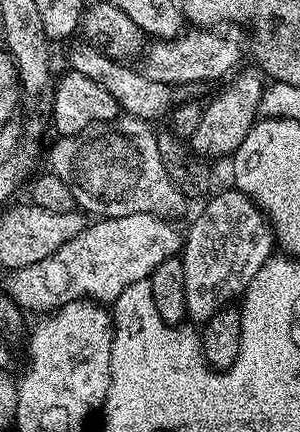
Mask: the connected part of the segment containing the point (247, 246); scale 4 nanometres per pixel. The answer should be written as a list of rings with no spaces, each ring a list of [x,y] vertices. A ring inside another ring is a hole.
[[[233,187],[216,193],[205,202],[207,205],[199,211],[190,230],[185,230],[182,243],[184,299],[186,315],[191,322],[205,323],[212,319],[212,315],[234,303],[241,293],[243,296],[252,279],[256,279],[260,267],[264,267],[276,249],[270,222],[252,198]]]

